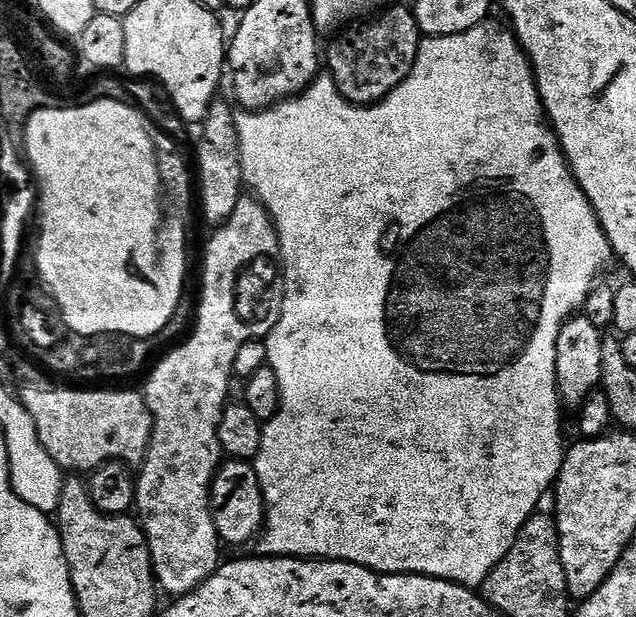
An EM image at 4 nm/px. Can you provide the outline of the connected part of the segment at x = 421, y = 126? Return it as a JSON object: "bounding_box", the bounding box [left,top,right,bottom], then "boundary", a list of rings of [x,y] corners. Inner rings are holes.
{"bounding_box":[234,23,615,587],"boundary":[[[483,23],[451,37],[428,37],[418,46],[416,61],[412,71],[400,83],[400,87],[374,105],[352,105],[340,95],[336,83],[328,75],[319,75],[307,89],[297,97],[268,109],[242,111],[235,116],[234,130],[238,132],[238,150],[242,160],[242,179],[245,188],[270,212],[274,220],[274,230],[278,233],[280,250],[280,269],[284,274],[282,291],[282,310],[276,327],[264,338],[266,342],[266,363],[276,371],[276,383],[280,383],[280,407],[278,414],[262,426],[260,451],[252,464],[260,479],[260,487],[266,504],[266,523],[257,538],[257,552],[264,557],[300,557],[303,559],[321,559],[323,561],[347,561],[372,570],[373,573],[415,573],[417,577],[438,577],[441,581],[453,581],[456,585],[467,587],[485,586],[488,575],[508,555],[512,543],[520,535],[528,518],[533,517],[542,496],[551,492],[558,480],[562,466],[564,444],[562,445],[562,413],[558,390],[554,384],[554,364],[556,363],[556,339],[562,330],[562,324],[575,316],[585,306],[588,295],[594,289],[602,268],[615,260],[606,232],[598,222],[594,208],[588,203],[578,180],[572,175],[558,136],[548,124],[542,100],[538,94],[538,85],[534,82],[534,71],[526,52],[518,43],[518,38],[505,24],[490,25]]]}

